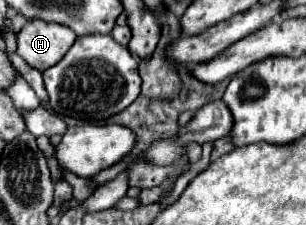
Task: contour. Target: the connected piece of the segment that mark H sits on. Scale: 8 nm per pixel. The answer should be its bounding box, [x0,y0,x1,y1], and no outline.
[18,19,76,71]

